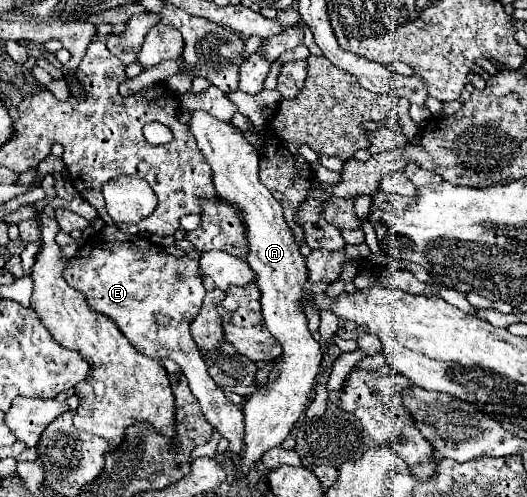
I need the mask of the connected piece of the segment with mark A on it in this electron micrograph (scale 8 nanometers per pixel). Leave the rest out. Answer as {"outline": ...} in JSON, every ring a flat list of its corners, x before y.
{"outline":[[193,111,189,129,211,165,219,197,239,211,239,217,245,225,245,237,249,241,247,263,251,269,255,269,257,287,261,291,261,315,265,319,265,327,283,345,283,355,275,359,265,389,255,391,243,405,245,449,239,457,239,469,243,475,247,475,251,467,261,461,265,451,279,447,293,431,295,421,307,407,309,391,313,389,321,367,321,349,319,343,311,337,307,317,303,313,303,285,307,281,307,265,305,257,299,253,293,231,283,217,281,203,259,181,259,153,245,141,243,133,205,111]]}

